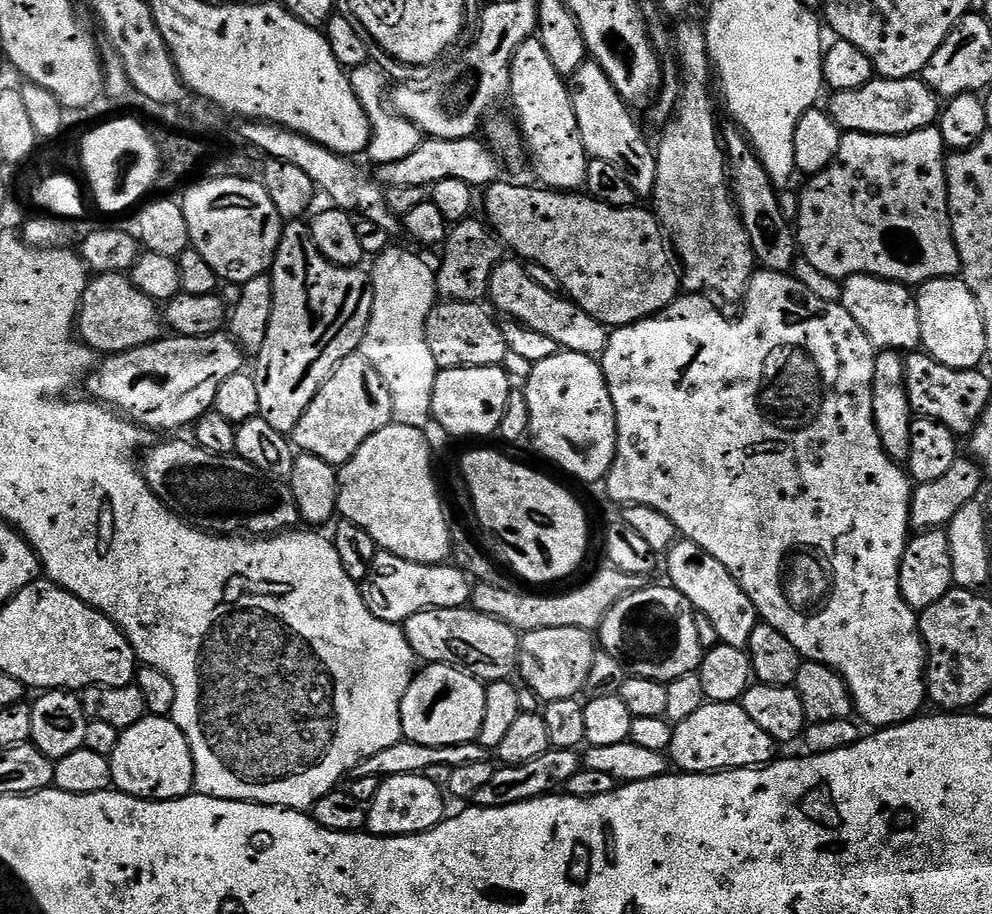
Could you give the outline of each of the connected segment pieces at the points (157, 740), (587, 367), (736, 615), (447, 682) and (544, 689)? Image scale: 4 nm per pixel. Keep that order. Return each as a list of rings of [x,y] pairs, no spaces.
[[[147,715],[134,726],[123,729],[110,759],[113,785],[128,796],[137,796],[140,800],[181,800],[184,796],[193,795],[196,782],[194,758],[182,730],[178,730],[176,723],[167,716]]]
[[[561,350],[554,353],[550,358],[546,358],[546,362],[533,364],[530,378],[523,385],[522,389],[529,406],[530,439],[532,438],[533,442],[536,443],[537,450],[540,451],[550,463],[557,464],[562,471],[569,472],[576,480],[585,480],[588,484],[594,483],[595,480],[603,481],[605,477],[607,477],[610,466],[616,457],[616,411],[614,410],[614,402],[610,398],[610,390],[608,389],[608,383],[604,377],[603,367],[591,356]]]
[[[677,539],[676,543],[666,553],[668,559],[668,576],[671,587],[677,588],[685,598],[692,603],[697,612],[706,614],[710,622],[714,622],[714,630],[718,630],[718,638],[721,644],[729,644],[735,648],[747,649],[750,642],[750,634],[758,623],[754,602],[738,586],[738,582],[702,546],[698,546],[692,540]]]
[[[449,664],[421,667],[400,703],[403,739],[418,746],[454,746],[479,741],[486,704],[484,689],[485,685],[463,668]]]
[[[559,628],[558,630],[534,630],[520,636],[518,676],[541,702],[558,698],[579,697],[586,686],[586,674],[590,674],[590,662],[598,651],[591,631],[583,628]]]

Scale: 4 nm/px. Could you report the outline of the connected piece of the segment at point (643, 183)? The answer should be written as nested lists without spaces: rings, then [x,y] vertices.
[[[586,62],[568,80],[568,93],[574,102],[574,114],[578,114],[578,130],[589,157],[602,162],[614,162],[622,170],[626,182],[637,198],[651,197],[658,178],[658,162],[653,145],[648,145],[642,129],[631,116],[629,105],[614,90],[610,78],[595,62]]]

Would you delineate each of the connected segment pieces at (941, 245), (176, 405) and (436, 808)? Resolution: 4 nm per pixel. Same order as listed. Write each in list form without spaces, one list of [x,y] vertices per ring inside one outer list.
[[[939,127],[923,128],[917,132],[907,132],[904,136],[871,136],[865,132],[844,132],[840,138],[838,154],[825,172],[811,177],[804,190],[799,193],[800,213],[794,221],[794,231],[803,259],[814,270],[822,270],[830,278],[841,282],[849,276],[877,276],[883,280],[895,280],[898,284],[919,286],[928,280],[946,280],[961,275],[960,255],[952,237],[952,219],[948,213],[948,179],[944,173],[946,145]]]
[[[227,331],[209,336],[165,335],[162,340],[138,346],[129,352],[117,352],[95,365],[86,377],[87,395],[91,399],[125,415],[145,430],[151,428],[184,428],[195,425],[202,414],[213,411],[218,398],[218,386],[230,378],[230,374],[245,371],[246,353]]]
[[[422,774],[385,776],[380,781],[371,804],[367,805],[367,831],[373,836],[413,836],[438,826],[445,819],[445,793],[441,785],[430,782]]]

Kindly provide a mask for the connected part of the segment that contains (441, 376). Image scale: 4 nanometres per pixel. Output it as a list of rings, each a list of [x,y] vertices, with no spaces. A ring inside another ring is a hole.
[[[503,367],[442,368],[437,371],[432,419],[452,436],[488,436],[499,433],[507,399],[514,384]]]

